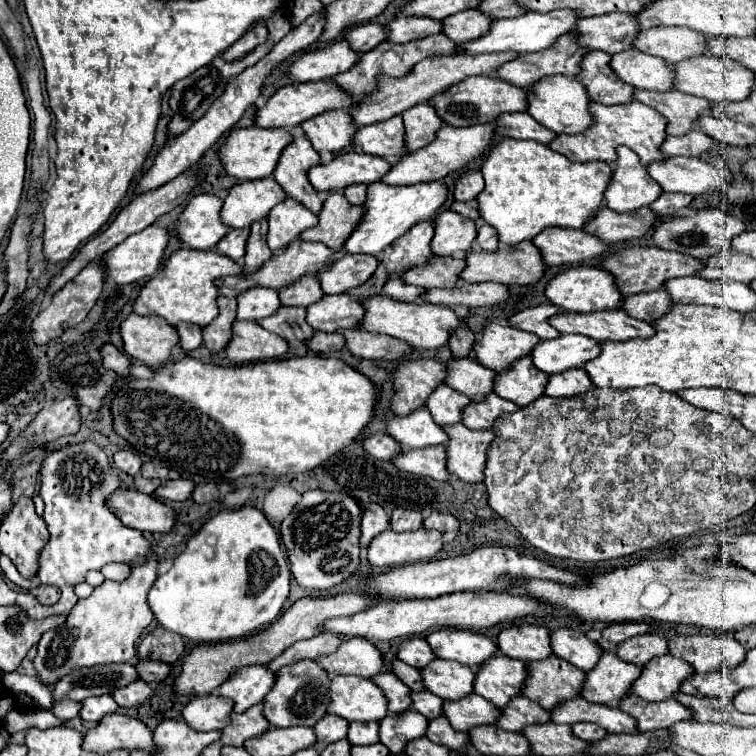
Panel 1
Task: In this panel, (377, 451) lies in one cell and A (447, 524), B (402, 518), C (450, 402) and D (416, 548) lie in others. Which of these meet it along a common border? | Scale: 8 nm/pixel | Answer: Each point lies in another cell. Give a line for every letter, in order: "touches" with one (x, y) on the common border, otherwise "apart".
A: apart
B: apart
C: apart
D: apart

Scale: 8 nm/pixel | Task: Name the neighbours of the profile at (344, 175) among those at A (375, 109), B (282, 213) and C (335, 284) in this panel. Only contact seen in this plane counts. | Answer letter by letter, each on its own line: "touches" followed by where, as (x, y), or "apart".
A: apart
B: apart
C: apart

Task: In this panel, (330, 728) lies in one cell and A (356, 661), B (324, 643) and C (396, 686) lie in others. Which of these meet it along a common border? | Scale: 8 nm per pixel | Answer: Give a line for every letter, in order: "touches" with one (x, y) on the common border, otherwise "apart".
A: apart
B: apart
C: apart

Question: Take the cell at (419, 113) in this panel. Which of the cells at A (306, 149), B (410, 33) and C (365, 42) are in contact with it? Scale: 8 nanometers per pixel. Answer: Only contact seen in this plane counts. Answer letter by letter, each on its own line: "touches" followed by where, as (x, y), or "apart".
A: apart
B: apart
C: apart

